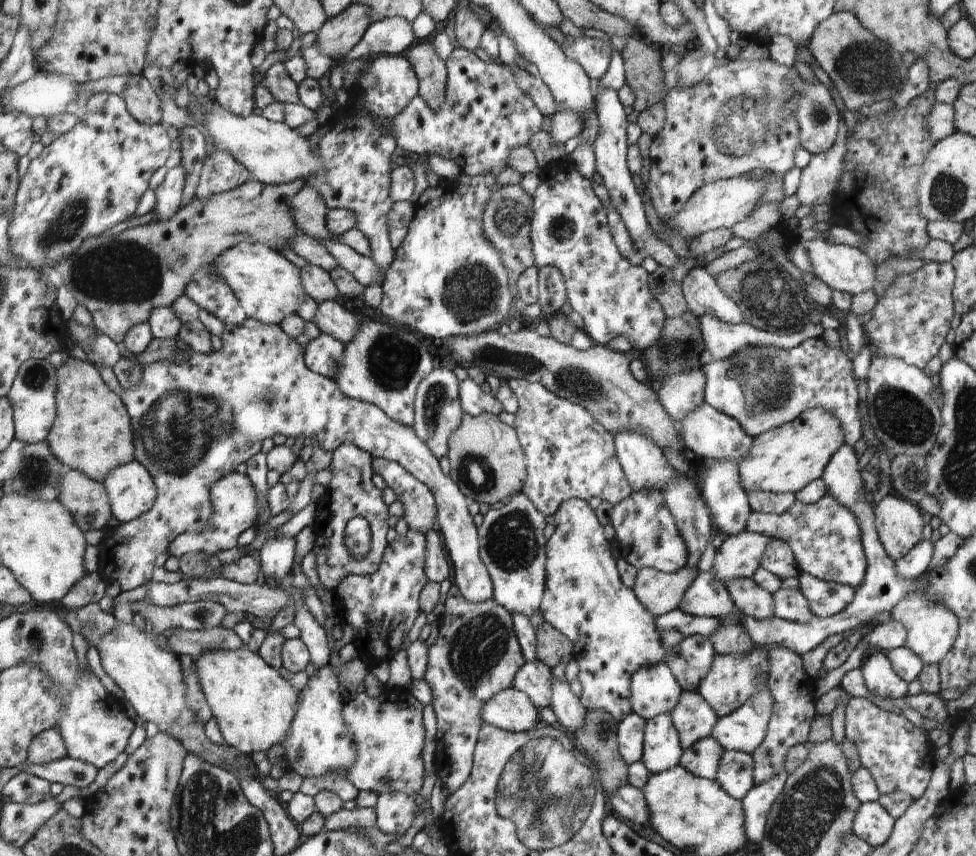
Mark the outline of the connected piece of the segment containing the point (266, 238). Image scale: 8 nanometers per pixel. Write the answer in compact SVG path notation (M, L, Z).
M250 178L244 185L228 193L216 194L209 200L195 198L170 218L154 220L145 226L130 227L120 234L92 236L86 238L72 252L71 257L54 264L63 277L63 284L72 292L76 304L84 306L92 316L93 326L98 333L112 338L122 346L132 326L147 322L151 314L162 306L175 305L186 294L187 286L204 265L212 264L220 254L241 243L261 243L275 251L291 245L292 238L300 231L295 224L290 203L305 186L302 178L280 185L268 185Z

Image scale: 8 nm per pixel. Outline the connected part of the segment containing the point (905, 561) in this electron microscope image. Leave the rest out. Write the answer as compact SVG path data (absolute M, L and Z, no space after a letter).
M925 535L904 558L896 561L898 576L902 576L904 580L916 580L929 571L934 556L932 545L928 535Z

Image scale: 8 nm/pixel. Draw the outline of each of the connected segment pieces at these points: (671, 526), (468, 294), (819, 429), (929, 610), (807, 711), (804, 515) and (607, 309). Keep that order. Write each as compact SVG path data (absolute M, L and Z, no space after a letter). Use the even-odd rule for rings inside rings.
M635 490L626 500L614 505L611 525L616 531L614 539L619 542L621 556L624 556L625 560L638 571L654 568L666 573L674 573L687 566L690 556L687 542L683 539L662 492Z
M492 173L472 177L465 175L454 182L443 180L435 188L429 186L418 198L408 234L396 248L395 262L392 262L382 280L384 294L378 311L389 322L408 326L408 329L416 330L424 337L443 340L486 333L490 328L498 328L498 324L502 324L510 312L514 296L508 290L503 255L500 256L500 250L487 238L484 219L488 202L498 188L501 187Z
M824 408L808 409L788 425L782 425L754 438L751 453L748 454L747 458L744 458L744 461L738 462L737 465L740 486L747 495L750 495L750 492L754 492L754 490L774 494L792 493L796 495L800 490L806 489L813 481L823 477L827 466L831 463L831 459L843 446L844 431L842 423Z
M916 590L916 594L908 594L906 598L902 598L892 610L891 619L900 622L906 628L907 638L904 647L910 648L923 665L938 665L957 640L958 618L944 604L930 600L928 594L922 594L920 590Z
M772 647L769 651L771 672L767 687L774 699L774 716L771 718L766 740L754 753L755 784L764 784L785 769L788 750L794 744L809 741L811 725L817 716L816 702L813 700L815 680L804 669L802 658L796 652L783 647Z
M824 494L816 503L794 502L784 514L753 512L747 531L785 541L802 572L824 582L836 582L858 588L868 572L868 562L862 546L862 530L858 516L832 494Z
M575 170L558 172L554 178L541 180L534 196L534 213L531 222L531 240L535 254L535 268L556 266L566 286L566 295L572 311L580 314L583 330L597 345L607 346L617 336L624 336L632 349L640 352L651 349L663 335L667 317L660 304L648 289L649 273L639 265L630 264L620 255L611 230L608 230L606 212L596 198L592 184Z

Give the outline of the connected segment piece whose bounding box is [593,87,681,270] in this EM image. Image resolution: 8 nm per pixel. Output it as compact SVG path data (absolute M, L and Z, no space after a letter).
M600 87L596 96L596 106L599 107L600 131L599 137L594 142L593 150L595 153L596 169L603 178L606 189L608 189L610 201L612 204L616 204L616 210L620 214L620 218L624 220L624 226L626 226L633 244L638 246L638 248L642 248L642 252L646 254L646 257L654 258L659 266L666 266L666 268L674 270L681 259L677 258L676 254L670 249L670 246L659 240L650 229L641 196L633 184L633 175L628 169L627 154L629 145L627 128L629 123L624 106L620 103L614 88Z

